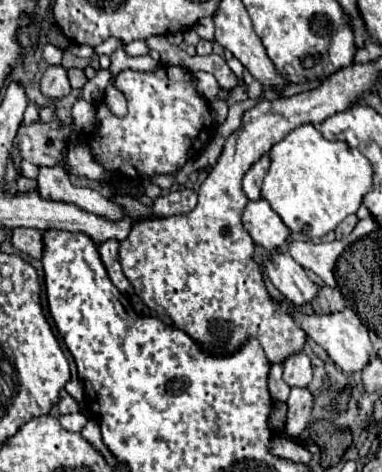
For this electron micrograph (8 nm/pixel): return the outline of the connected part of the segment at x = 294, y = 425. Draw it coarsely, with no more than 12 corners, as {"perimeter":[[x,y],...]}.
{"perimeter":[[291,388],[287,434],[299,436],[311,420],[313,394]]}

